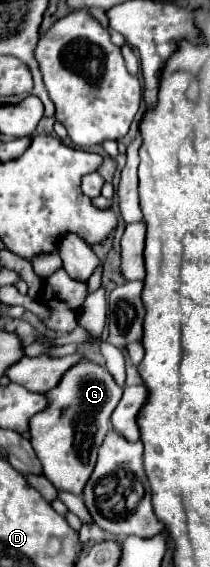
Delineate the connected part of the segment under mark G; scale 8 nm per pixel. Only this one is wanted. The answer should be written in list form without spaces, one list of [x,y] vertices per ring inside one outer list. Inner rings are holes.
[[[79,360],[63,378],[55,390],[45,392],[49,402],[47,410],[41,410],[29,422],[29,434],[33,450],[43,466],[43,474],[53,482],[55,488],[81,494],[85,482],[89,480],[99,446],[111,430],[111,414],[121,400],[123,388],[113,380],[113,376],[93,360]]]

